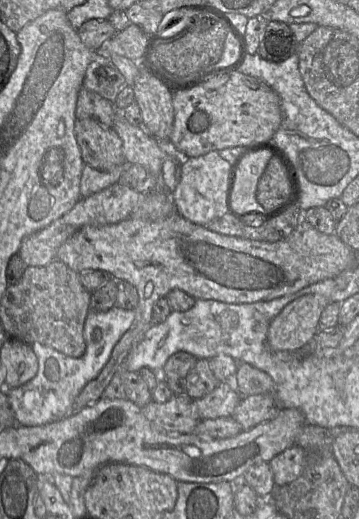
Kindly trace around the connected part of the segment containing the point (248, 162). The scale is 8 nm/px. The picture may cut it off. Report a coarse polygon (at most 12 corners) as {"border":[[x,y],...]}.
{"border":[[260,150],[242,159],[229,212],[266,211],[257,201],[259,178],[271,157]]}

